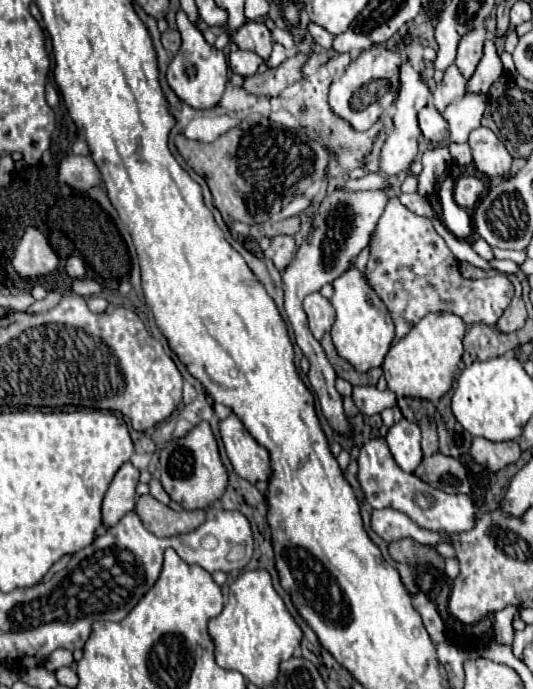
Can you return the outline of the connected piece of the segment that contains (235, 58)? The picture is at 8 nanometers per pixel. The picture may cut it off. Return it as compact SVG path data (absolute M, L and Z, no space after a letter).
M235 50L229 54L229 66L235 74L241 76L253 76L257 72L257 68L263 64L263 58L257 56L255 52L249 50Z

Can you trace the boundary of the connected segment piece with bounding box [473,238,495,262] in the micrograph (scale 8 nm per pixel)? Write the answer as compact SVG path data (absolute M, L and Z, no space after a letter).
M479 238L479 240L475 240L475 244L473 244L473 250L481 256L481 258L485 258L487 262L491 262L495 256L493 256L493 250L491 250L491 246L483 240L483 238Z

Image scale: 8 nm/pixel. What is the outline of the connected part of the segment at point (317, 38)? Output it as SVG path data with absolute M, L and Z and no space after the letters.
M311 22L311 24L307 26L307 30L309 30L309 36L313 38L313 42L315 42L315 44L319 44L319 46L323 46L323 48L329 48L329 50L331 50L333 34L329 34L325 28L321 28L321 26L319 26L319 24L315 24L315 22Z

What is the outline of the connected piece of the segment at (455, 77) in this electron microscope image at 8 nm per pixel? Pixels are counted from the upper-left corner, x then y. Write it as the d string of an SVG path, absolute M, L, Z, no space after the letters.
M453 64L445 70L443 82L437 84L437 88L433 92L433 106L439 112L443 112L453 100L461 98L461 94L465 94L465 78L461 78L461 72Z

